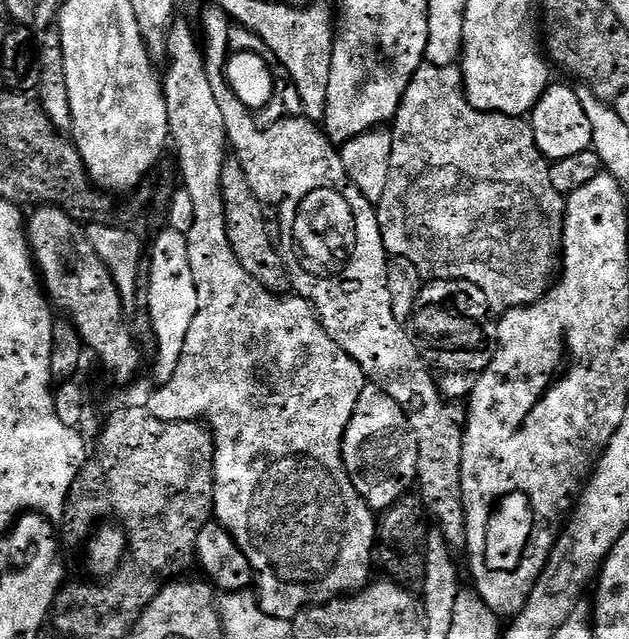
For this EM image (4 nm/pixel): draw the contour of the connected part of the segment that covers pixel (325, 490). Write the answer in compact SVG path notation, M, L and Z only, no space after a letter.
M180 18L173 19L172 26L168 29L167 60L168 69L163 69L162 83L168 111L168 130L171 143L174 148L176 144L177 150L180 151L180 176L184 179L181 180L182 186L194 201L194 226L190 226L186 235L190 254L190 270L194 270L194 282L198 290L198 314L194 314L194 322L190 322L190 331L186 334L186 346L182 346L182 358L178 358L178 370L174 370L174 378L170 378L170 382L161 384L155 389L157 392L146 401L146 407L148 413L154 418L199 420L211 428L212 437L216 443L216 457L214 458L216 485L212 507L215 523L223 526L234 538L242 554L246 554L254 573L254 588L258 593L261 609L274 618L291 622L295 620L299 612L316 604L316 594L308 594L308 586L312 586L320 576L342 574L344 542L346 538L350 538L350 532L356 530L360 522L360 512L358 512L360 495L354 494L354 488L350 488L350 474L346 474L344 465L344 435L350 426L350 418L354 418L354 410L358 406L358 398L362 394L366 381L358 362L354 362L354 358L350 358L350 354L346 354L346 350L342 350L342 346L338 346L338 342L334 342L334 338L326 334L326 330L320 324L319 316L307 300L295 294L277 294L268 288L263 288L254 277L246 274L246 270L242 270L230 246L230 238L226 234L226 214L222 202L222 166L230 148L226 134L226 122L222 122L222 113L218 107L218 101L214 98L214 89L210 86L210 78L206 78L206 62L197 31L195 34L191 26Z

